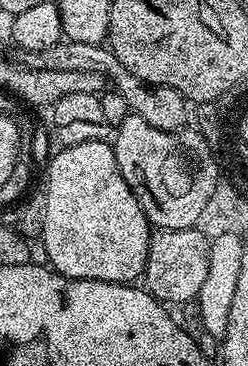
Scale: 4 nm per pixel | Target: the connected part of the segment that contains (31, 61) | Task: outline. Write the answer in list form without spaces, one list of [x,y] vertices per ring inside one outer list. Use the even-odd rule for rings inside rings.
[[[63,37],[56,45],[48,45],[39,51],[22,51],[20,57],[22,57],[22,59],[20,58],[21,66],[37,71],[40,69],[73,69],[75,73],[100,73],[108,80],[109,86],[110,83],[114,86],[111,88],[116,94],[124,97],[131,112],[144,117],[144,121],[148,121],[148,125],[156,125],[156,129],[161,131],[177,132],[181,132],[187,126],[188,102],[184,97],[179,98],[174,95],[172,89],[167,87],[152,87],[140,77],[128,73],[128,69],[124,69],[124,65],[120,65],[118,58],[111,53],[109,46],[101,43],[87,45],[85,41],[72,41]]]

